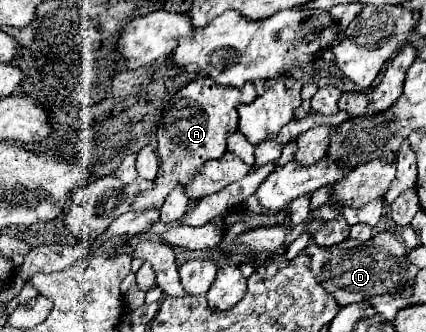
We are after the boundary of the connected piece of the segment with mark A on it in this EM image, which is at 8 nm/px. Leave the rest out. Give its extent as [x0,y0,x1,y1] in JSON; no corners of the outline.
[132,78,256,210]

